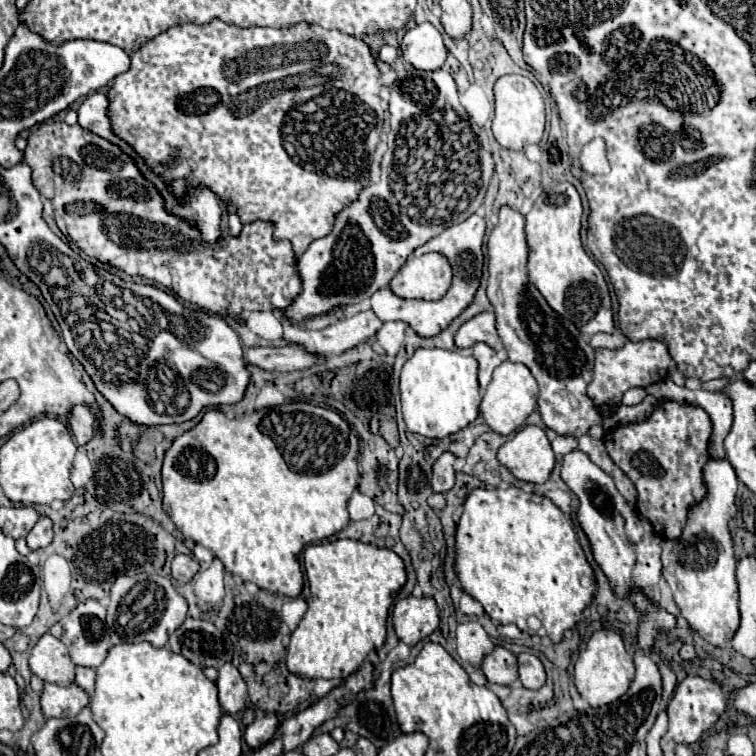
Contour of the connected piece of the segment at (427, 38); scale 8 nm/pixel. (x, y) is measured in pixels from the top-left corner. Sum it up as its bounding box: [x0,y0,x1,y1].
[401,22,447,70]

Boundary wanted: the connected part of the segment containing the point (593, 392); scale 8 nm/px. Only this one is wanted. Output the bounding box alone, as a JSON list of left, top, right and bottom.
[587,338,671,406]

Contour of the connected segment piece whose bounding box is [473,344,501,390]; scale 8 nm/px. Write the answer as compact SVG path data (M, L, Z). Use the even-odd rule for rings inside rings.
M475 344L473 346L473 356L479 362L479 386L481 386L481 390L485 390L487 384L491 382L493 370L501 364L501 360L497 358L495 350L489 348L487 344Z

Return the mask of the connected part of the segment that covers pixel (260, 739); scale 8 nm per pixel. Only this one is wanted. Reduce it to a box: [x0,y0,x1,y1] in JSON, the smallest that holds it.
[245,714,279,748]

